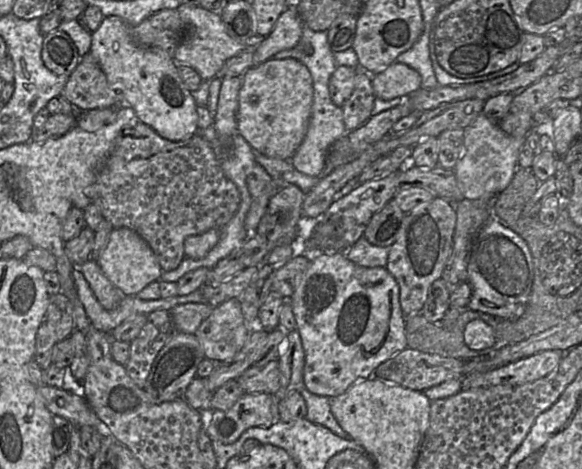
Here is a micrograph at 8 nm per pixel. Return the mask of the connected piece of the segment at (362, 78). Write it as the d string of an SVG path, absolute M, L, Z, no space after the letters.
M355 69L356 77L351 96L342 106L343 122L347 132L365 124L372 116L375 95L370 76L363 69Z

